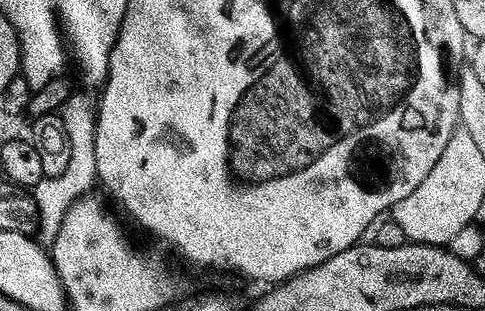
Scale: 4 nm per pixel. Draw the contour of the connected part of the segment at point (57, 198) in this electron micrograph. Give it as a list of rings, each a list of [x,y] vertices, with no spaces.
[[[74,99],[64,104],[62,118],[66,137],[70,141],[70,165],[66,165],[66,173],[62,173],[58,177],[46,177],[42,181],[38,181],[38,185],[34,188],[38,235],[44,241],[50,241],[56,236],[62,225],[62,217],[66,217],[66,213],[74,205],[74,201],[78,201],[83,195],[89,194],[98,183],[96,158],[94,157],[96,116],[93,108],[78,102],[78,99]]]

